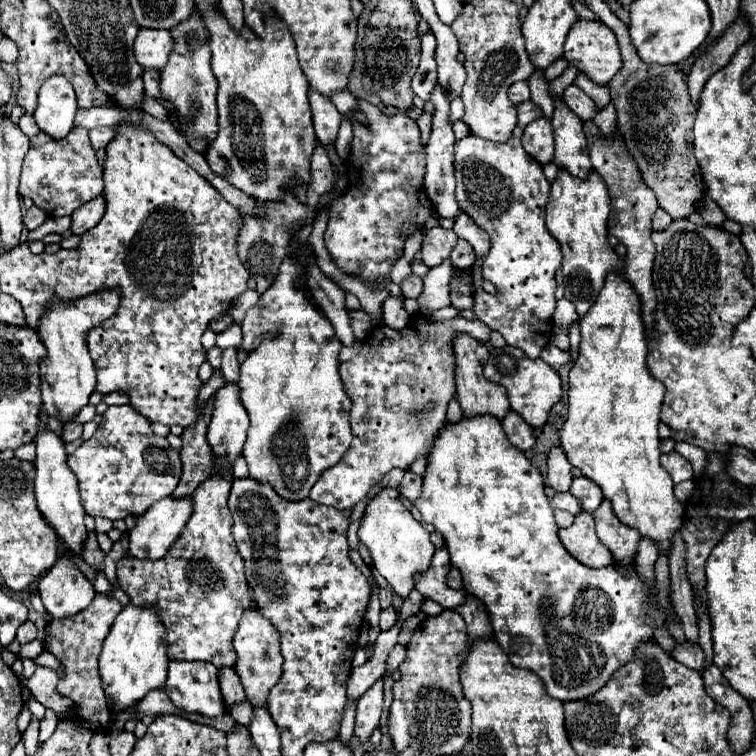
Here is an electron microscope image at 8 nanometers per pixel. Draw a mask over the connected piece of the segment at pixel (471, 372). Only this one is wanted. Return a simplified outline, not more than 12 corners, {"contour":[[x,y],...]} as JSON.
{"contour":[[455,339],[457,399],[463,417],[509,413],[501,385],[489,383],[487,347]]}

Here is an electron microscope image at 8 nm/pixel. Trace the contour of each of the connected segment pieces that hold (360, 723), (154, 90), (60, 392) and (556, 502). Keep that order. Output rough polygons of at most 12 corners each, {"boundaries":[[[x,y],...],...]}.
{"boundaries":[[[383,681],[357,703],[353,735],[361,743],[379,727]],[[147,69],[143,75],[145,93],[153,95],[159,103],[159,79],[157,71]],[[117,291],[53,299],[39,337],[43,411],[63,425],[95,391],[85,331]],[[571,493],[553,495],[555,509],[573,515],[583,511]]]}

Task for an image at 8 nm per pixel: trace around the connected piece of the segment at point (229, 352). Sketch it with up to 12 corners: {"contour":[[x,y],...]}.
{"contour":[[233,347],[223,351],[225,383],[239,383],[239,361]]}

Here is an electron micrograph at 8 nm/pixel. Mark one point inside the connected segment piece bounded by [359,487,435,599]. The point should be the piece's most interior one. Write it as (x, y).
(400, 547)

